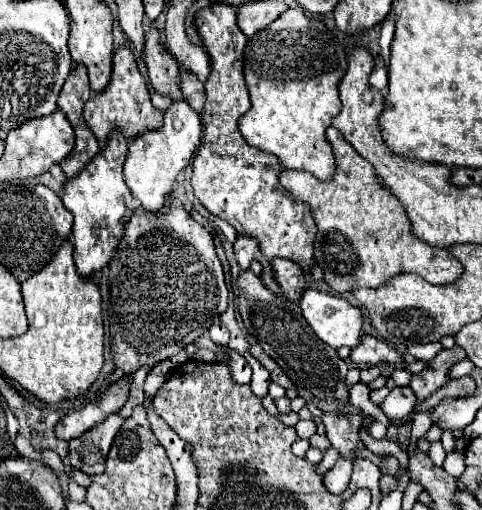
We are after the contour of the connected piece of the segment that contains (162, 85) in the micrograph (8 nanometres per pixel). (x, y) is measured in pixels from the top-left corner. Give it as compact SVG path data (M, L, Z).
M150 28L146 32L144 42L144 62L148 68L150 82L156 92L170 94L172 100L184 98L180 92L180 78L178 78L178 62L172 58L170 52L166 52L164 44L160 42L160 34L156 28Z

